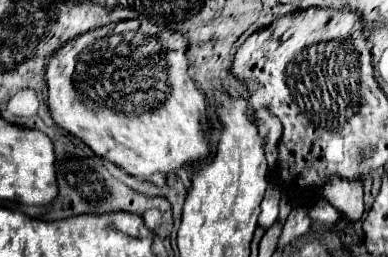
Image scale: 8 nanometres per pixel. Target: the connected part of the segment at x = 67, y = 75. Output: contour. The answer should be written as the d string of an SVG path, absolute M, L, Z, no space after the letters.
M122 20L116 24L108 24L96 30L90 30L74 40L70 40L66 46L62 46L48 62L46 68L46 78L48 78L48 108L52 112L52 118L58 126L62 126L64 130L68 130L70 134L74 134L76 138L80 138L86 146L90 146L94 150L96 156L102 156L106 160L110 160L112 164L124 168L130 176L142 178L144 182L152 180L152 174L160 172L164 174L164 178L170 178L176 174L178 168L194 162L194 160L202 160L210 154L210 146L202 128L202 114L206 112L206 96L198 90L196 82L188 76L188 40L180 34L174 32L170 28L154 28L154 24L150 22L140 22L140 20Z

